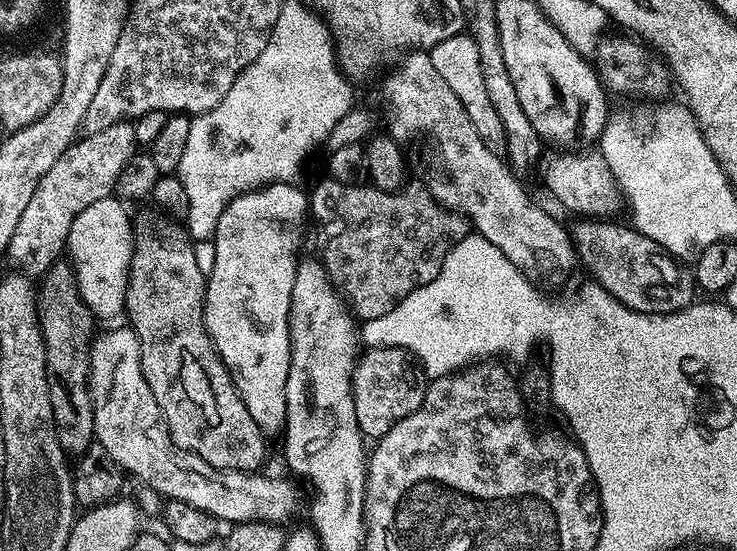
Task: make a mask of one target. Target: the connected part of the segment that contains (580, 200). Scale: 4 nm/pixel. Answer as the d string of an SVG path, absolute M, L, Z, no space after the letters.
M576 150L545 151L538 161L538 173L544 179L547 195L554 197L561 209L576 216L606 216L616 203L621 203L622 193L616 185L606 158L598 150L572 152Z

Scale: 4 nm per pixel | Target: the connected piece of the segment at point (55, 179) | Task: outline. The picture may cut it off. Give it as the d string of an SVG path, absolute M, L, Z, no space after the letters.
M117 122L106 126L106 130L81 135L38 182L38 190L34 190L26 210L22 210L22 218L18 218L18 230L14 230L14 238L8 243L7 259L12 259L24 274L47 272L61 259L74 218L86 206L116 192L118 174L122 174L122 166L126 166L137 148L132 122Z

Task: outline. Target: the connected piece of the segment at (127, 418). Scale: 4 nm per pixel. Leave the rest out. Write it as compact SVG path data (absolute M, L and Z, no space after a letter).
M92 348L92 352L122 352L122 358L120 358L120 364L114 366L114 374L112 374L112 394L108 392L106 398L102 398L100 404L94 404L94 430L96 431L94 440L95 443L101 444L106 450L106 454L110 454L110 458L114 458L114 462L118 462L118 466L124 469L125 473L129 477L137 476L144 484L149 484L156 492L161 492L164 498L168 500L181 500L182 502L190 502L190 506L198 506L198 510L206 510L206 514L214 514L217 520L221 522L227 522L229 525L242 524L246 520L266 520L272 524L283 525L284 520L288 520L296 512L296 488L291 484L293 481L279 480L276 476L260 476L264 474L253 474L250 472L229 472L227 470L221 470L210 466L210 462L206 462L198 454L194 454L190 450L180 448L172 441L172 436L168 433L168 427L164 421L164 415L162 410L158 406L158 402L154 402L154 394L150 394L150 386L146 386L146 378L142 374L142 362L140 361L140 348Z

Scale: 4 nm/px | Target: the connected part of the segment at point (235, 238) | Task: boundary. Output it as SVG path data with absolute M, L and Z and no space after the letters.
M275 182L266 184L250 192L243 192L238 198L231 200L226 206L226 210L218 218L218 226L214 237L214 245L216 249L212 252L212 272L207 273L206 287L204 290L204 321L206 322L206 330L208 336L215 346L217 354L222 358L222 362L228 367L232 373L232 381L238 390L238 394L242 398L242 402L246 406L246 410L250 410L250 418L254 418L254 422L265 434L283 433L287 423L288 415L286 414L286 378L288 371L292 365L292 334L288 329L288 319L292 314L292 291L294 290L294 278L296 277L296 266L298 263L298 255L296 251L300 248L300 235L304 232L304 216L309 215L310 200L300 188L292 182Z

